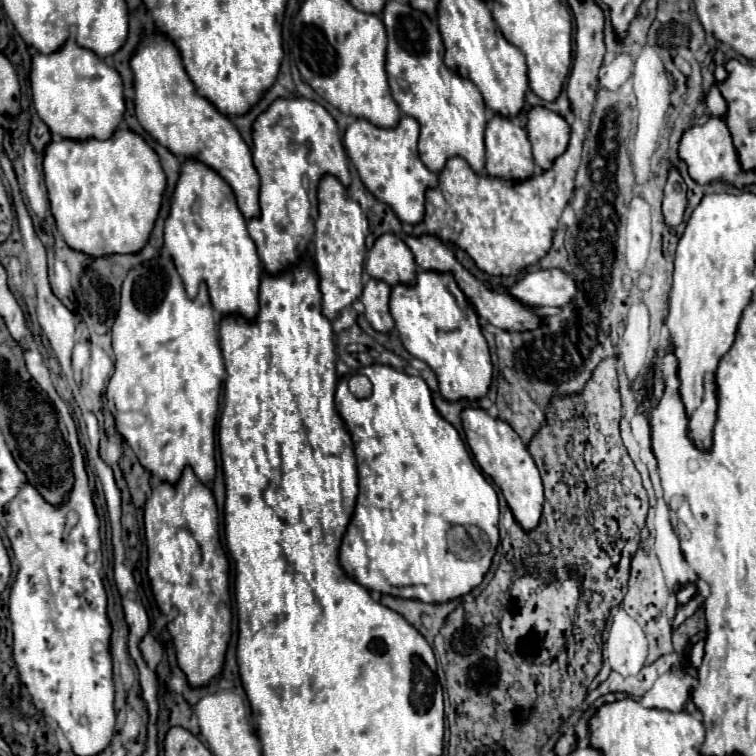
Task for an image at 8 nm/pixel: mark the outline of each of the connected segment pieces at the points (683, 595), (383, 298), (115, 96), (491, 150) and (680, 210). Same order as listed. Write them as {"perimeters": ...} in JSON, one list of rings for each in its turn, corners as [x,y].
{"perimeters":[[[[688,581],[686,585],[682,585],[678,591],[676,591],[676,601],[678,601],[678,605],[680,607],[684,607],[692,597],[694,597],[694,593],[696,593],[696,587],[698,583],[696,581]]],[[[370,279],[364,285],[364,293],[360,299],[366,307],[364,315],[376,331],[386,333],[394,327],[394,319],[388,311],[388,299],[390,299],[390,285],[388,283],[378,281],[378,279]]],[[[70,29],[68,41],[54,53],[36,53],[32,57],[32,69],[30,69],[30,89],[34,107],[40,115],[40,119],[50,127],[50,133],[60,135],[64,139],[110,139],[110,135],[116,131],[122,115],[124,115],[124,91],[122,91],[122,79],[118,71],[110,65],[106,65],[104,59],[100,59],[90,49],[82,49],[76,43],[76,31]]],[[[498,113],[486,125],[486,173],[502,179],[526,179],[534,173],[526,131]]],[[[670,171],[664,193],[666,193],[666,197],[662,203],[662,211],[664,211],[666,223],[674,227],[682,221],[682,215],[686,209],[686,185],[678,171]]]]}

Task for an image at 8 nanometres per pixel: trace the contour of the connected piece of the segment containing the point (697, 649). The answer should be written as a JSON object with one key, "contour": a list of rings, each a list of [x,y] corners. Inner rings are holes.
{"contour":[[[700,640],[691,648],[689,659],[691,661],[690,664],[695,668],[698,668],[702,663],[704,656],[704,646],[705,641]]]}

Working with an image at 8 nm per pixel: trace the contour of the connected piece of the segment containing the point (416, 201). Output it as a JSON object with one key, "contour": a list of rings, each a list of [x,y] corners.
{"contour":[[[404,115],[400,119],[400,123],[392,129],[376,127],[366,119],[356,119],[344,133],[344,147],[348,153],[348,159],[358,169],[360,179],[366,185],[366,189],[372,191],[380,201],[388,203],[400,221],[406,221],[412,225],[420,223],[424,217],[424,193],[426,193],[426,189],[438,185],[438,175],[434,171],[430,171],[418,157],[418,133],[420,133],[418,121],[410,115]]]}

